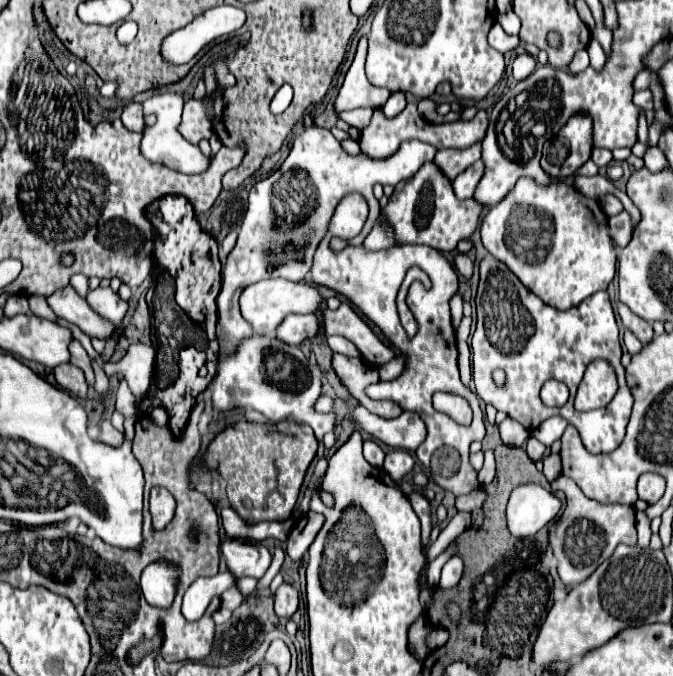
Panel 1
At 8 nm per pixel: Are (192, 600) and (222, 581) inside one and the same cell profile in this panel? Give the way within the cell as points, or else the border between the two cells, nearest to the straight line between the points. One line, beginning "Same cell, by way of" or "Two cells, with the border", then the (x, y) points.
Same cell, by way of (208, 589)

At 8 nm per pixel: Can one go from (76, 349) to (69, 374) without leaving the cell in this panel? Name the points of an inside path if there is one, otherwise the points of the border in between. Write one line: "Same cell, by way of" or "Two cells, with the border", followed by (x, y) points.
Two cells, with the border (70, 362), (76, 365), (76, 367), (82, 369), (86, 381), (88, 382), (88, 385), (90, 387)

